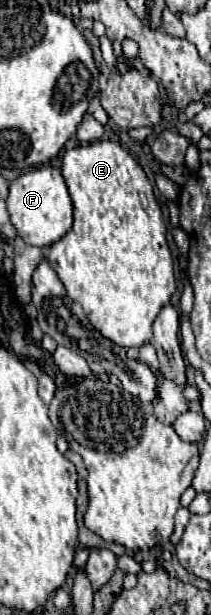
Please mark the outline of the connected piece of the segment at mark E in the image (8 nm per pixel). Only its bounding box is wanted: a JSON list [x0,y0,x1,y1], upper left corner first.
[47,141,177,349]

